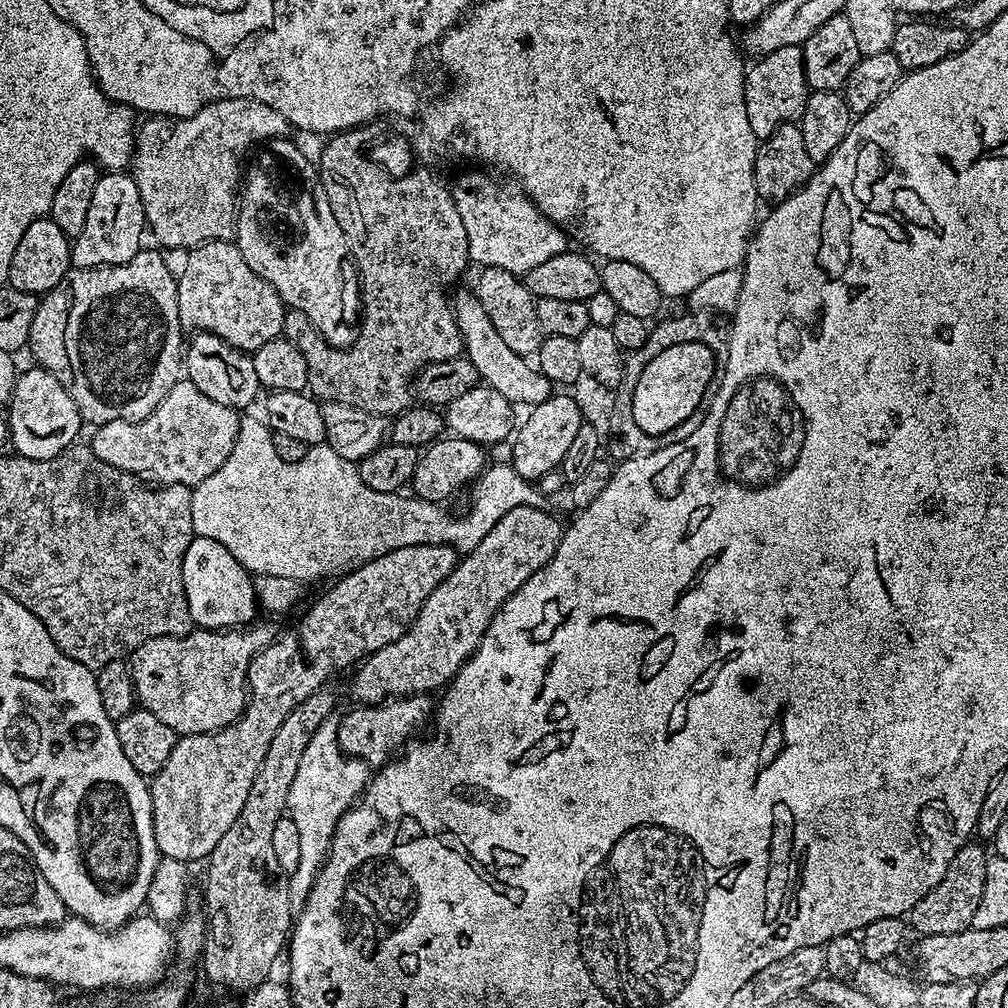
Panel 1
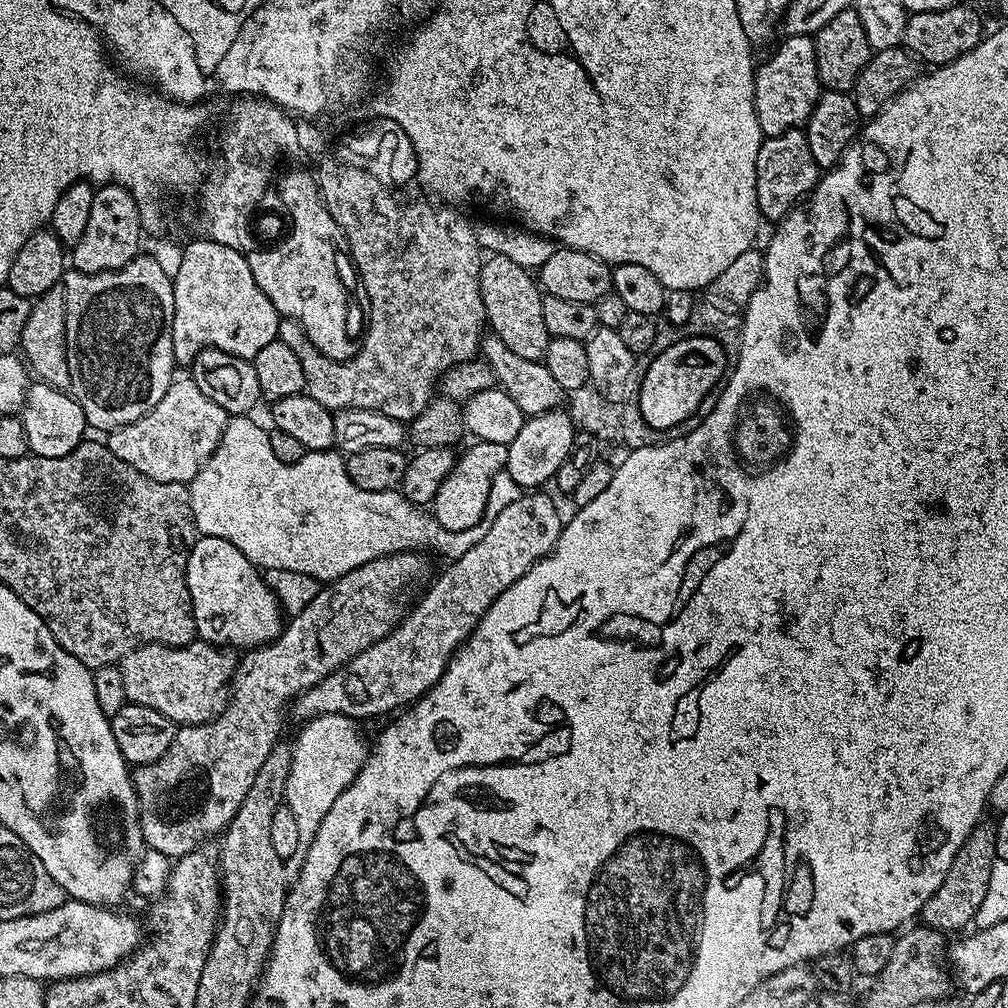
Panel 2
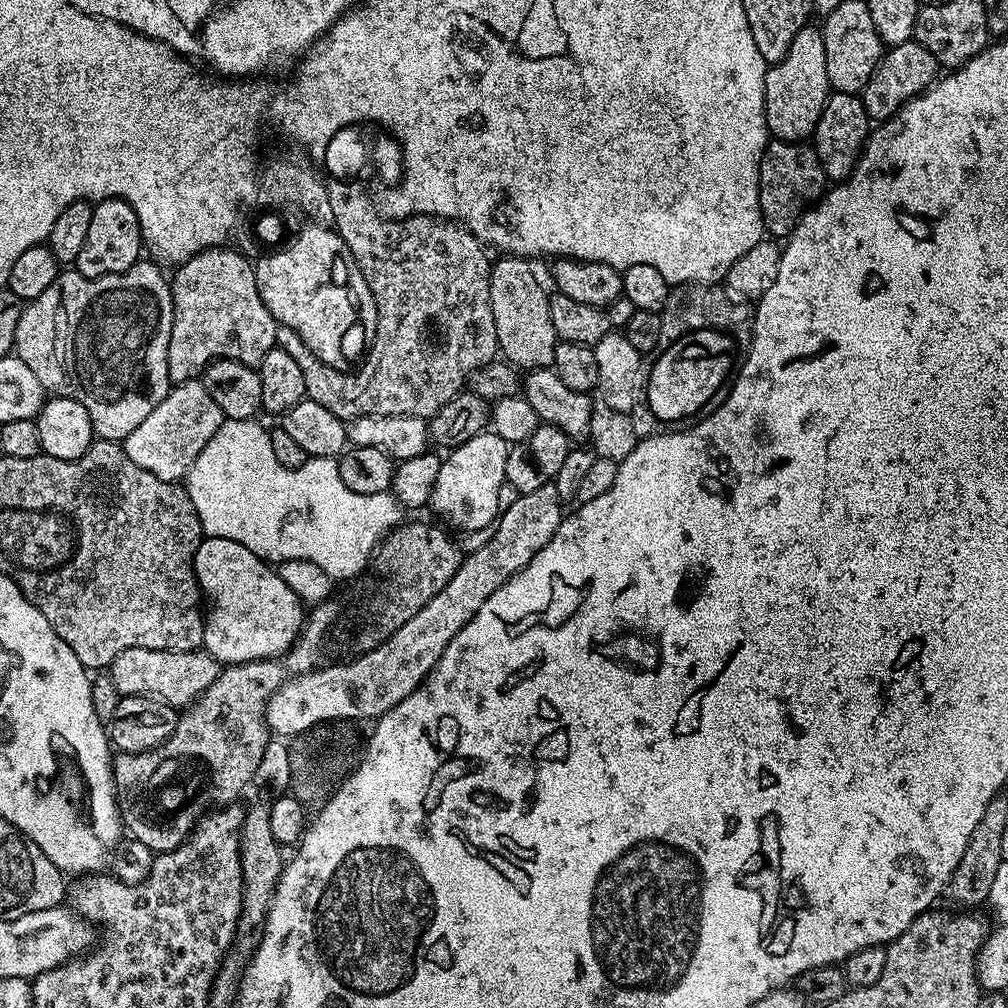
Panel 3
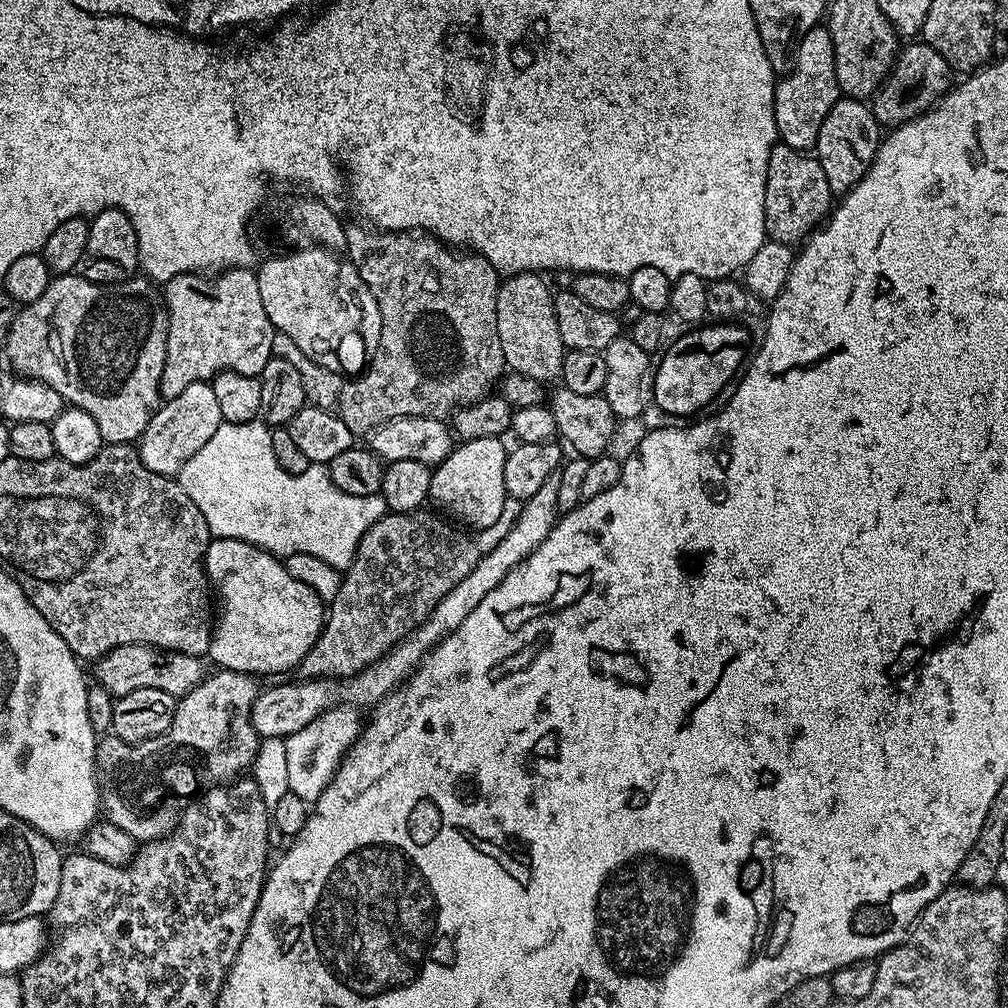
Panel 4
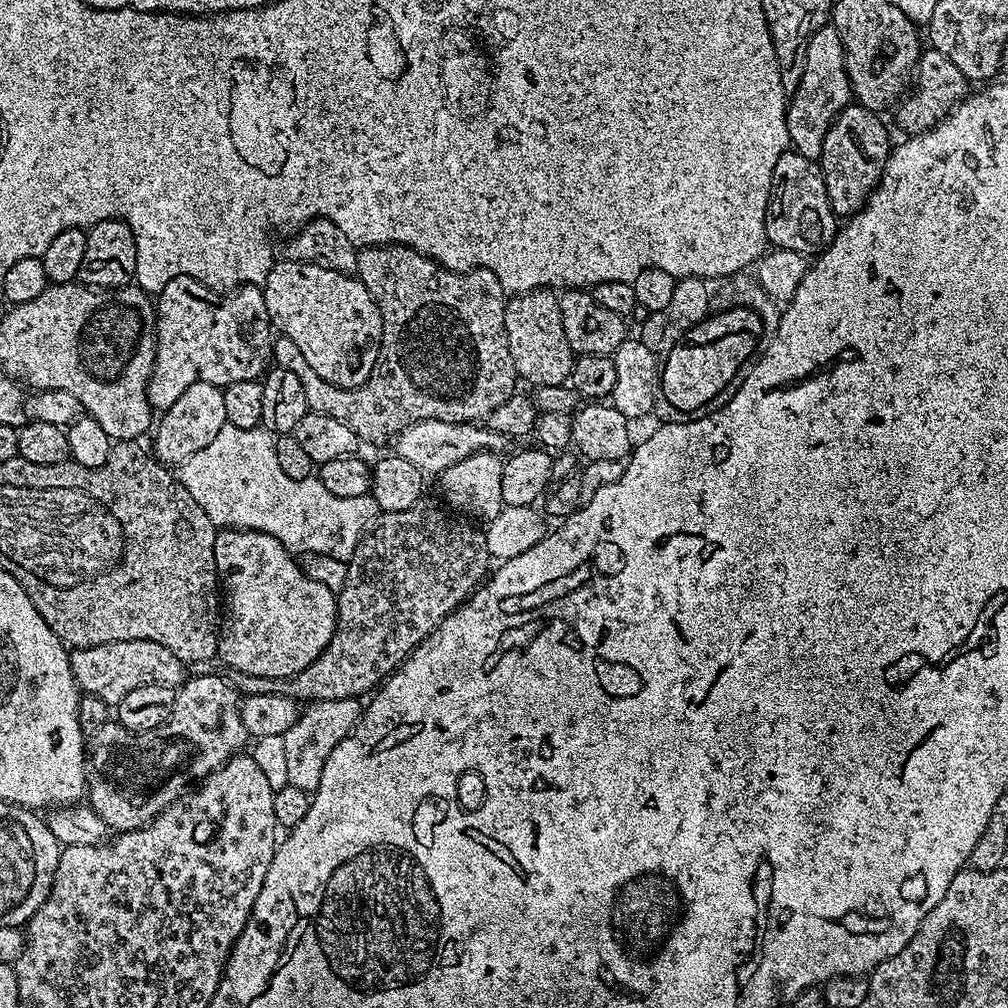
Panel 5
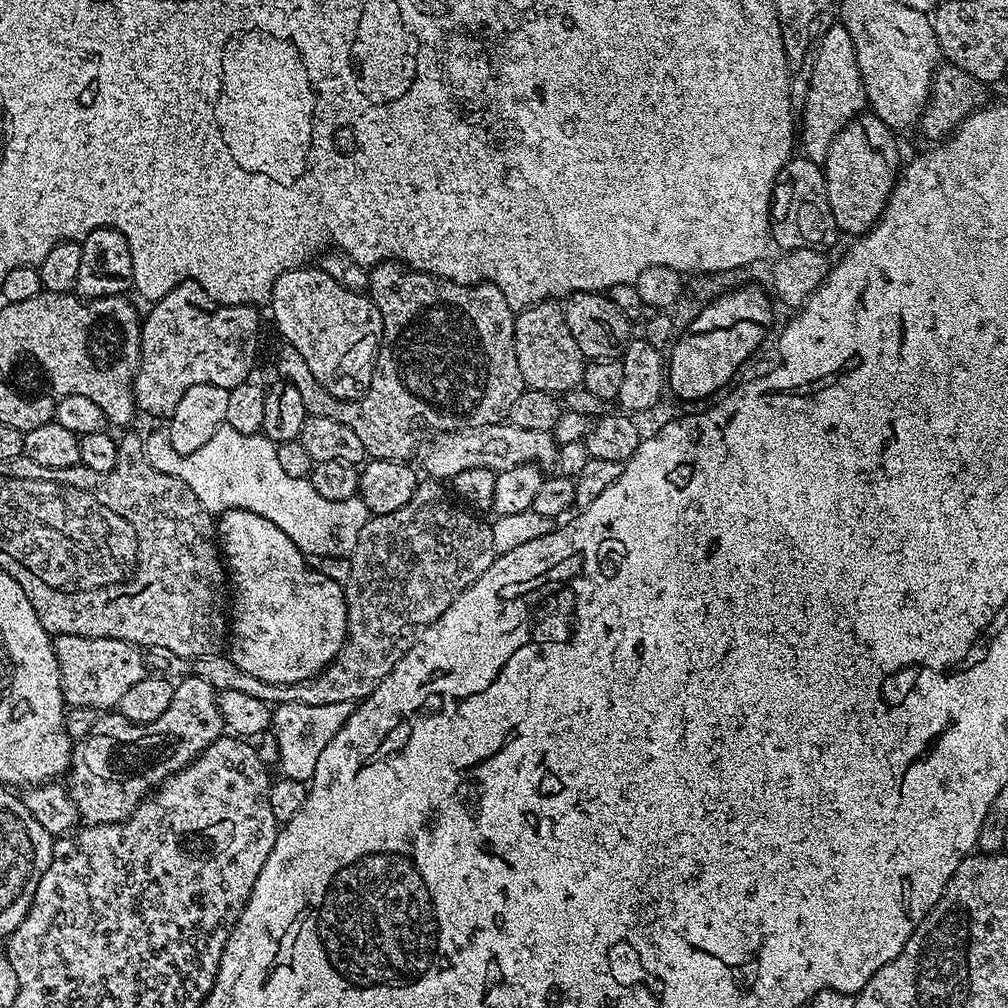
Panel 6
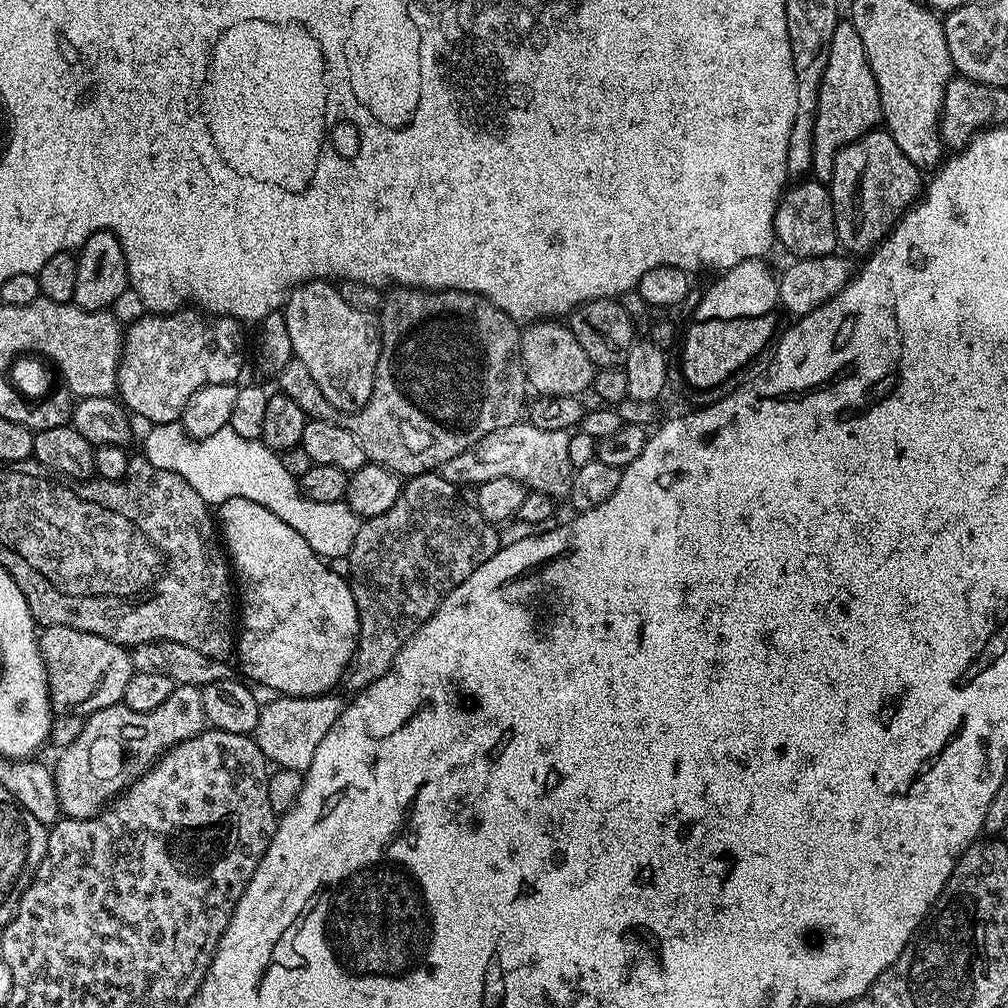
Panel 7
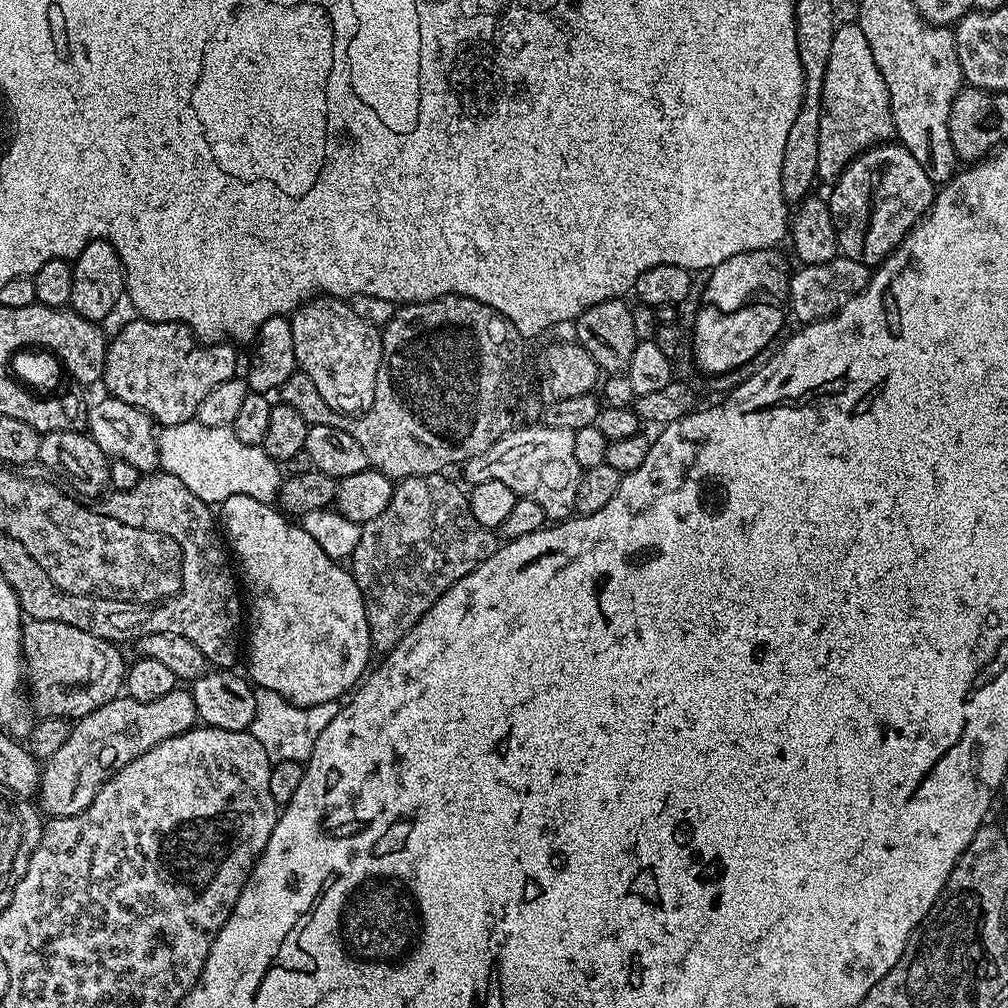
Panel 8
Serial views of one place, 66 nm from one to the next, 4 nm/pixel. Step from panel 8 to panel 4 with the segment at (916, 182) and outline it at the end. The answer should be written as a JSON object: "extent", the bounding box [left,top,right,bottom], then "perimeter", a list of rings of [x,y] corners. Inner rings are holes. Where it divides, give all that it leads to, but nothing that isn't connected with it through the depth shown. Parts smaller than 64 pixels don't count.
{"extent":[814,98,882,193],"perimeter":[[[841,98],[830,106],[830,114],[826,114],[822,130],[818,130],[814,155],[820,161],[822,174],[826,174],[826,182],[832,193],[850,191],[868,173],[868,167],[876,160],[881,139],[882,125],[876,121],[871,107],[865,101]]]}

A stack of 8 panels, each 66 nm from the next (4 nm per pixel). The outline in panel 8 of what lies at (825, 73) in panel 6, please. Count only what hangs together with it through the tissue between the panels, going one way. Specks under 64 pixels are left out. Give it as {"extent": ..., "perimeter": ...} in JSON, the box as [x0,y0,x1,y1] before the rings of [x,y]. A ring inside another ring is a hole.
{"extent":[817,23,895,182],"perimeter":[[[837,23],[820,95],[817,177],[821,181],[835,182],[854,157],[861,156],[867,148],[891,141],[895,134],[890,94],[874,62],[874,54],[870,54],[866,34],[862,34],[859,23]]]}

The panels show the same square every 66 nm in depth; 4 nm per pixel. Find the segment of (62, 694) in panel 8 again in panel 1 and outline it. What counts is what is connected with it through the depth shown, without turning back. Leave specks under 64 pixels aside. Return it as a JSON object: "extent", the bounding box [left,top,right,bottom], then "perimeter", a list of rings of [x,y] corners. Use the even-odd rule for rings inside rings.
{"extent":[130,629,248,736],"perimeter":[[[197,629],[186,636],[159,636],[139,644],[130,653],[132,681],[139,707],[145,708],[154,718],[166,722],[170,730],[180,736],[193,736],[203,732],[215,732],[234,723],[244,711],[246,703],[245,688],[248,679],[248,648],[232,652],[236,636],[226,635],[224,630]]]}

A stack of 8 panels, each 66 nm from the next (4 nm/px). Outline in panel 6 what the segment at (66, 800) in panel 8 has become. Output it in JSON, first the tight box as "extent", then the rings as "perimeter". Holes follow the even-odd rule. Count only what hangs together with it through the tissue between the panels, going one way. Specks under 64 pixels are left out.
{"extent":[66,674,225,800],"perimeter":[[[188,674],[184,681],[176,684],[174,698],[170,698],[166,714],[162,714],[162,718],[154,722],[135,724],[116,710],[101,715],[92,733],[73,747],[72,762],[66,773],[66,787],[70,799],[73,800],[76,792],[80,792],[80,784],[84,784],[84,792],[88,792],[88,784],[96,784],[96,780],[100,780],[100,776],[84,776],[84,764],[88,764],[88,768],[96,768],[96,756],[104,760],[104,756],[108,756],[108,744],[112,744],[112,740],[116,740],[116,744],[120,744],[120,740],[124,740],[124,744],[152,744],[152,732],[172,732],[172,736],[188,736],[188,748],[209,748],[225,731],[224,720],[216,705],[217,695],[210,682],[198,675]]]}

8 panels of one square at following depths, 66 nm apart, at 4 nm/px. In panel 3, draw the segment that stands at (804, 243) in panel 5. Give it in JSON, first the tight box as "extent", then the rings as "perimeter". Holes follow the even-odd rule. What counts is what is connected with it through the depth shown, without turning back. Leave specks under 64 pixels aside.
{"extent":[760,139,826,238],"perimeter":[[[769,139],[760,163],[760,209],[769,237],[787,238],[801,216],[825,191],[826,177],[815,147],[804,142]]]}

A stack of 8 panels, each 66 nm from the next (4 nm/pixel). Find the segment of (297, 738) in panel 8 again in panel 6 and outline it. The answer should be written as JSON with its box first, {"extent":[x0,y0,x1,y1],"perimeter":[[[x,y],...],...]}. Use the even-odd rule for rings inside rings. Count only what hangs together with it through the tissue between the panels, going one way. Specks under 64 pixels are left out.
{"extent":[270,702,354,781],"perimeter":[[[306,702],[275,705],[270,725],[271,735],[276,735],[276,756],[280,759],[280,772],[295,780],[311,781],[318,757],[330,743],[330,738],[342,730],[350,718],[354,705],[350,702],[333,702],[330,706],[306,706]]]}

